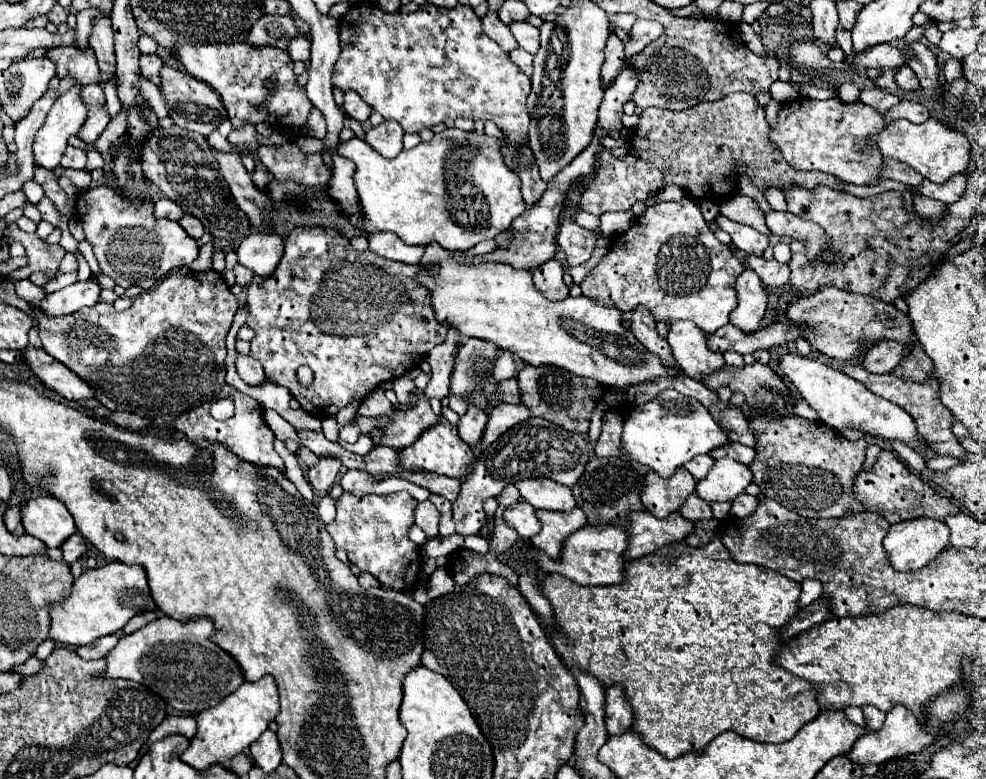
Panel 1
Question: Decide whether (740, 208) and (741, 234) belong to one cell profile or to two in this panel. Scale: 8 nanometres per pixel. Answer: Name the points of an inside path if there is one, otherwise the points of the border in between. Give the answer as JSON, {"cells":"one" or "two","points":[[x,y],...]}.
{"cells":"two","points":[[719,213],[735,220],[739,224],[752,226],[758,232],[769,236]]}

